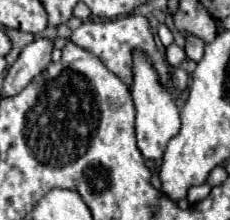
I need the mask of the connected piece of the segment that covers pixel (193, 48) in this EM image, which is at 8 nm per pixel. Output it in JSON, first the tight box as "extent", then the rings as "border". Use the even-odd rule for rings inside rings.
{"extent":[185,35,205,61],"border":[[[189,35],[187,37],[187,43],[185,43],[185,53],[189,59],[193,61],[201,61],[201,55],[205,51],[205,41],[199,39],[197,35]]]}

